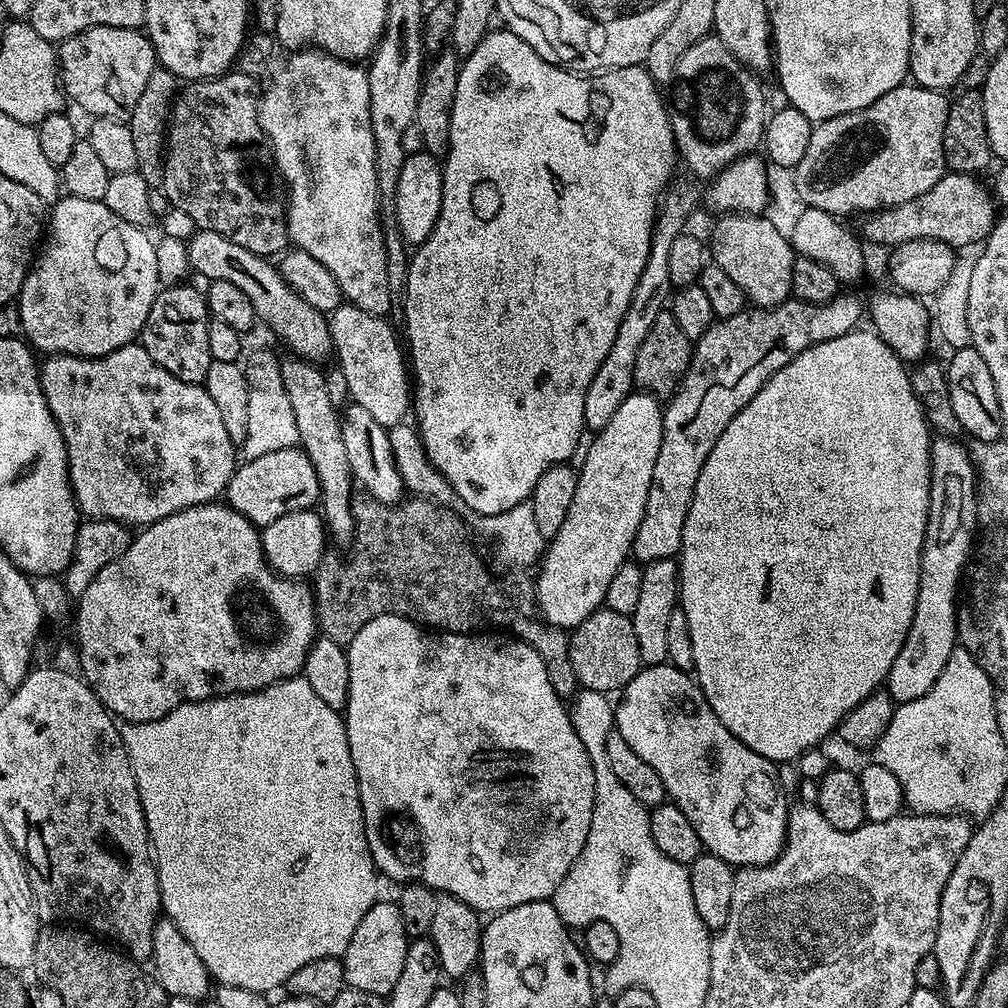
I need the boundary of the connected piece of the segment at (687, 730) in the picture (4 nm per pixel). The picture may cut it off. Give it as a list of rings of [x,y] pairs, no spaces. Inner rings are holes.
[[[671,662],[641,667],[624,687],[620,697],[620,705],[618,702],[614,708],[615,731],[626,738],[630,750],[634,750],[642,762],[658,770],[658,778],[662,778],[667,799],[690,818],[705,849],[727,864],[740,868],[760,868],[763,864],[773,864],[784,851],[790,815],[790,803],[776,781],[777,765],[762,758],[762,754],[750,750],[750,746],[730,734],[730,730],[722,726],[718,714],[714,714],[695,679],[685,669]]]

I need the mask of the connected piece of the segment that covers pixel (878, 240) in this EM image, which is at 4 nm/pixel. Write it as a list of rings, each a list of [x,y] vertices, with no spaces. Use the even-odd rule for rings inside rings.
[[[948,170],[943,178],[930,186],[930,190],[926,190],[926,194],[910,198],[910,202],[902,202],[894,208],[883,209],[875,218],[869,219],[872,221],[865,226],[863,235],[868,235],[876,244],[887,246],[922,238],[946,242],[954,250],[965,248],[968,244],[979,245],[988,239],[994,223],[990,192],[989,196],[980,178],[966,172]]]

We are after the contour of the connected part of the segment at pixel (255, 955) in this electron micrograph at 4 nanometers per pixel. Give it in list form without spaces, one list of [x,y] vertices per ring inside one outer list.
[[[297,674],[291,680],[279,680],[277,684],[271,684],[269,688],[261,688],[258,692],[241,692],[234,696],[218,696],[210,700],[193,700],[187,704],[179,704],[177,708],[173,708],[171,712],[167,712],[162,718],[142,722],[141,724],[124,722],[119,725],[119,730],[122,742],[126,746],[126,754],[130,758],[130,766],[134,770],[134,778],[136,779],[138,794],[140,795],[142,810],[148,827],[148,838],[152,842],[152,854],[156,857],[156,873],[158,874],[163,913],[169,919],[175,921],[176,928],[184,935],[186,942],[190,942],[190,946],[194,946],[198,958],[202,958],[202,962],[208,973],[212,975],[213,981],[217,985],[246,986],[246,990],[268,994],[271,993],[271,988],[276,988],[279,984],[281,987],[287,981],[288,976],[294,974],[294,970],[298,970],[318,958],[343,957],[346,946],[350,946],[350,938],[354,938],[354,930],[358,930],[358,922],[362,922],[364,917],[362,913],[354,912],[354,910],[344,906],[344,894],[364,894],[364,888],[334,888],[332,884],[364,884],[364,882],[356,882],[356,876],[350,876],[352,874],[352,862],[342,862],[342,860],[348,858],[348,852],[324,852],[324,848],[316,848],[316,846],[322,846],[322,844],[344,840],[344,824],[340,824],[340,822],[338,824],[324,824],[324,816],[365,816],[360,801],[360,787],[356,781],[356,770],[350,754],[350,742],[348,741],[348,731],[344,725],[343,715],[328,706],[314,692],[310,682],[303,675]]]

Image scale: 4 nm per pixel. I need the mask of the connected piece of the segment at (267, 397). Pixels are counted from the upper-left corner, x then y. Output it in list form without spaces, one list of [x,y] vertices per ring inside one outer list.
[[[258,322],[242,340],[245,352],[244,371],[249,387],[248,430],[242,443],[242,454],[247,461],[273,453],[274,450],[291,447],[297,441],[292,436],[296,423],[293,407],[290,406],[289,396],[281,378],[280,364],[267,350],[273,336],[274,333],[268,325]]]

